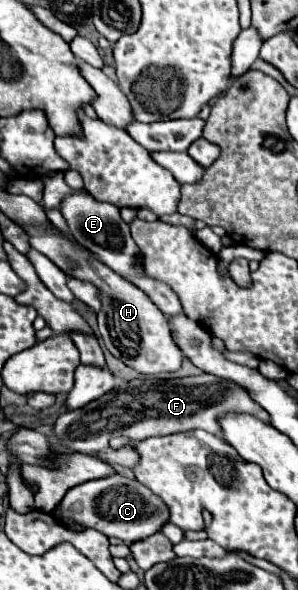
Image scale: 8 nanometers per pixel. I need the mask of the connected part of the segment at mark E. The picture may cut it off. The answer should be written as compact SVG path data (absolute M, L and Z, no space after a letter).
M75 191L67 199L61 201L59 211L65 217L67 227L69 227L71 235L75 237L75 241L79 245L89 249L99 261L103 261L107 267L111 267L117 275L125 277L127 281L131 281L139 289L143 289L163 313L181 313L183 311L175 291L169 289L169 285L161 283L159 279L153 279L153 277L145 275L145 271L143 271L143 267L137 259L139 257L139 247L135 245L135 241L129 233L129 225L121 219L119 209L113 207L113 203L97 201L97 199L93 199L93 195L85 193L85 191Z

